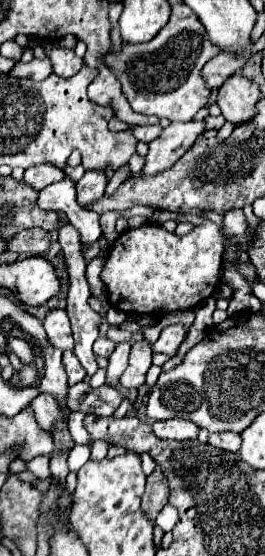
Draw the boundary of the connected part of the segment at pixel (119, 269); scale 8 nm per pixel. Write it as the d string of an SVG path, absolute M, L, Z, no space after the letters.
M206 222L190 234L176 236L158 224L144 224L126 230L112 246L104 270L100 274L114 308L126 314L158 314L174 310L192 310L210 298L222 272L222 232L218 224Z

